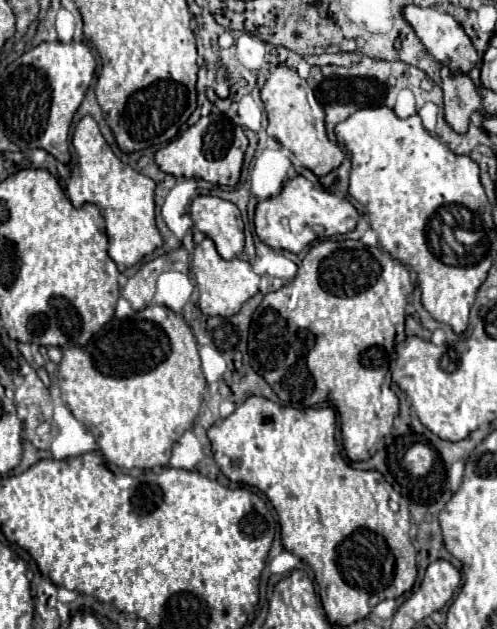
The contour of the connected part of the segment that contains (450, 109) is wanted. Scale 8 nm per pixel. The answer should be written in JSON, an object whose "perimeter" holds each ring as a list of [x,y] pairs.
{"perimeter":[[[449,66],[441,68],[443,116],[455,132],[465,132],[469,118],[479,112],[481,98],[467,74],[455,74]]]}

